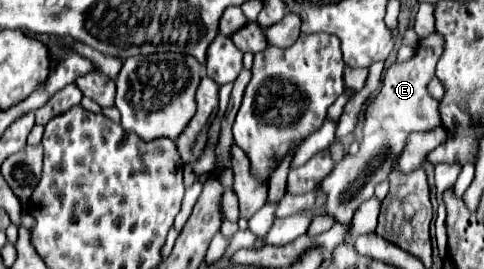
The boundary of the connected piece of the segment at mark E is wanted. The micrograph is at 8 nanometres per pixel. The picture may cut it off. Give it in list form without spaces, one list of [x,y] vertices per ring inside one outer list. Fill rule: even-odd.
[[[434,33],[418,45],[416,55],[410,61],[394,63],[390,69],[384,71],[384,85],[366,109],[364,139],[360,143],[358,155],[350,157],[348,161],[342,159],[334,167],[334,171],[320,183],[320,191],[328,195],[328,201],[326,201],[328,213],[334,215],[338,223],[350,223],[358,205],[364,199],[370,199],[374,195],[374,187],[380,181],[388,179],[390,171],[394,169],[396,157],[400,155],[410,131],[434,129],[440,125],[438,101],[426,89],[428,81],[432,79],[434,63],[438,63],[440,55],[442,55],[442,39],[438,33]],[[354,181],[358,181],[360,187],[354,195],[350,195],[350,187]]]

